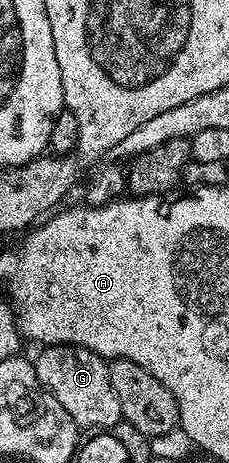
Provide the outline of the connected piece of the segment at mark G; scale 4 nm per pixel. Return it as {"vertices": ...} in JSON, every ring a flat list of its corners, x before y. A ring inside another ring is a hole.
{"vertices":[[43,346,40,351,33,358,37,380,55,397,57,404,73,416,76,426,88,426,91,432,107,432,123,422,121,403,109,380,108,359,80,346]]}

